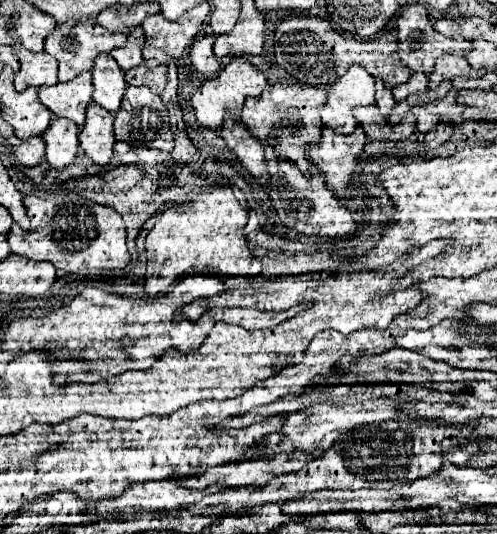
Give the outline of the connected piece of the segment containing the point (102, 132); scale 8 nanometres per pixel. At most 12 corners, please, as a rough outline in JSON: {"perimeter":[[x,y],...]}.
{"perimeter":[[86,109],[80,145],[96,165],[114,153],[114,115]]}

